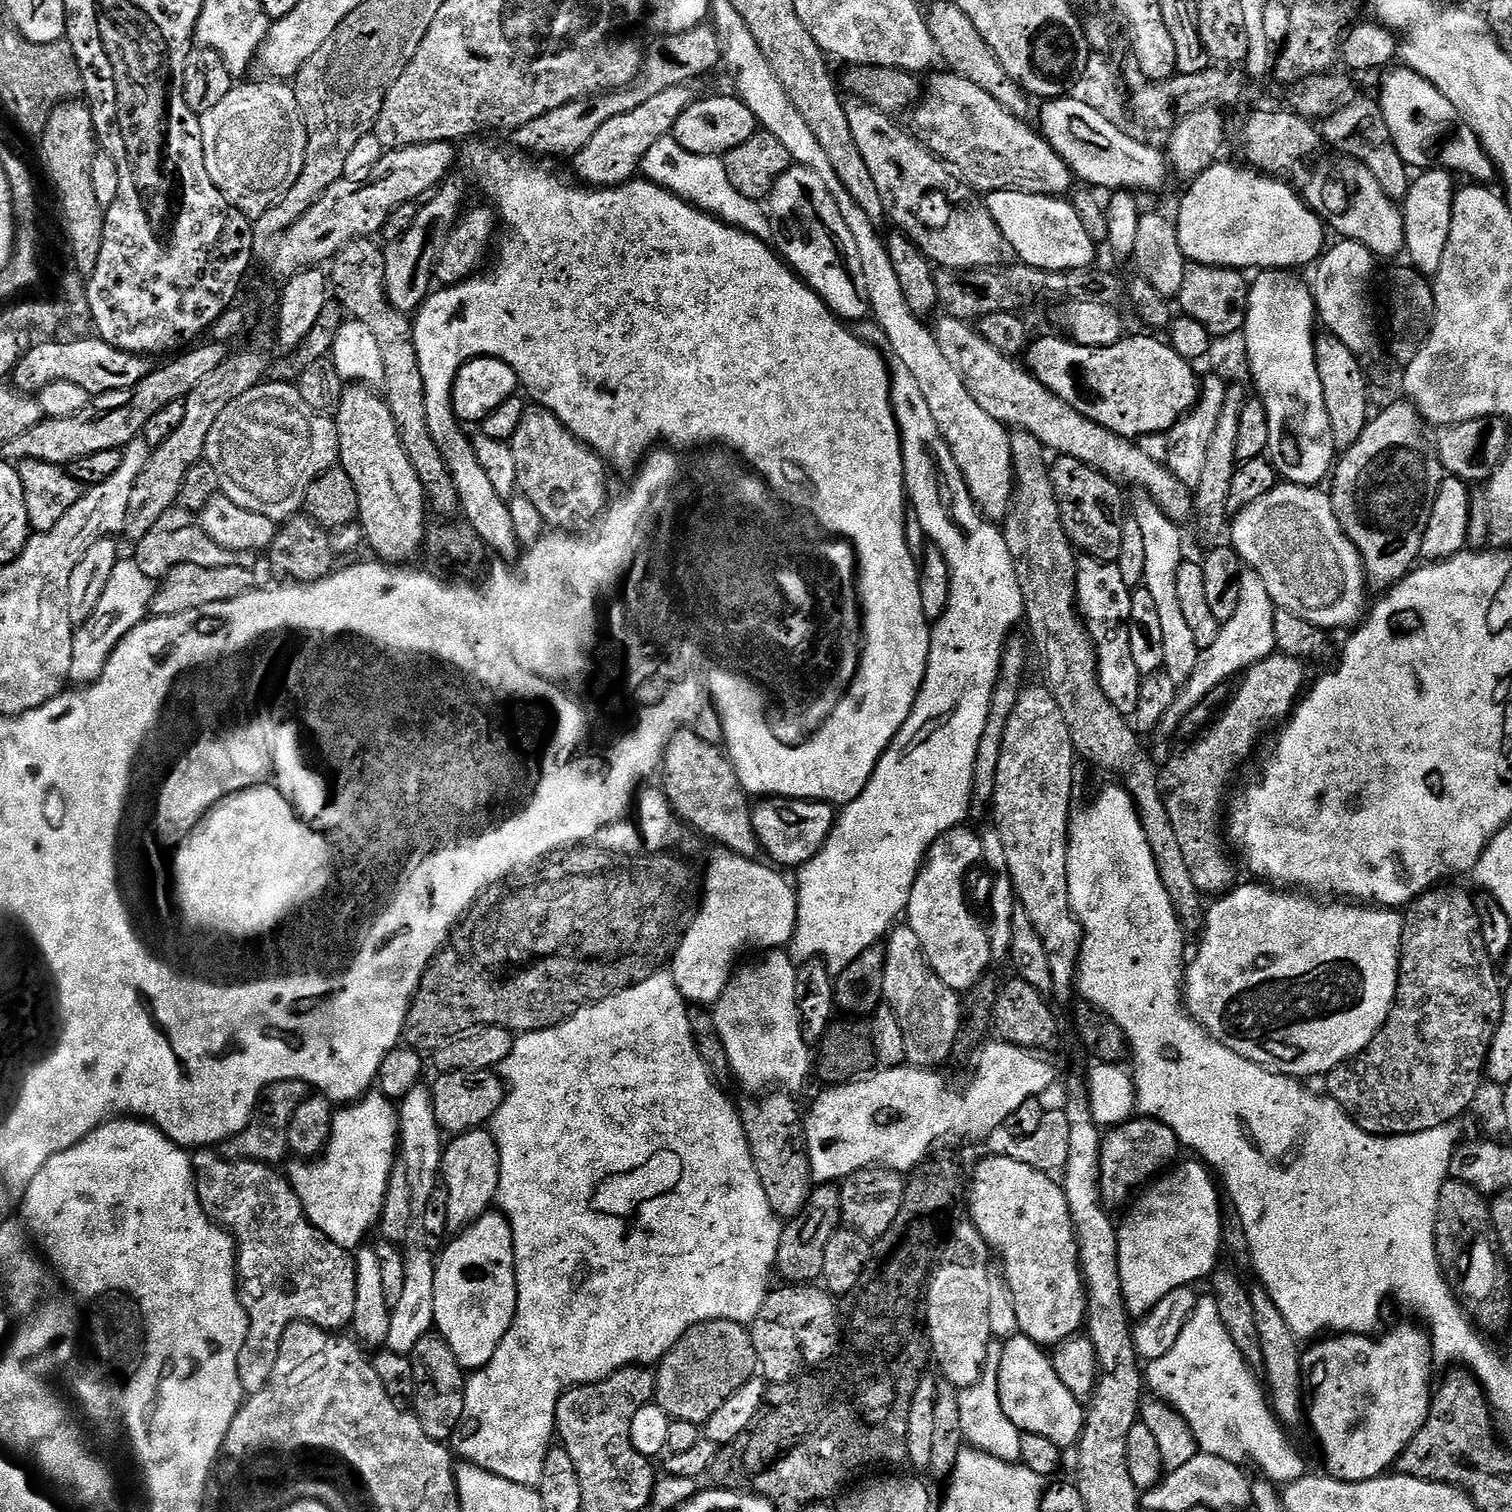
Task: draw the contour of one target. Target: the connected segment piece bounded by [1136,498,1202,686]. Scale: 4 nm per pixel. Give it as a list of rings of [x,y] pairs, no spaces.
[[[1143,498],[1136,504],[1136,524],[1140,527],[1140,540],[1144,543],[1144,572],[1142,584],[1150,590],[1155,604],[1158,605],[1158,619],[1162,625],[1162,639],[1166,645],[1163,671],[1167,672],[1177,686],[1183,686],[1194,674],[1196,660],[1202,655],[1196,647],[1196,639],[1182,615],[1182,606],[1178,602],[1178,570],[1185,559],[1180,549],[1180,531],[1178,525],[1164,513],[1150,498]]]

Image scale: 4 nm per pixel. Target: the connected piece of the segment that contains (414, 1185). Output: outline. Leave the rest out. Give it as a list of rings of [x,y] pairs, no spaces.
[[[424,1086],[410,1089],[403,1096],[398,1115],[400,1117],[398,1156],[410,1182],[412,1211],[416,1214],[423,1214],[426,1210],[426,1202],[430,1202],[430,1194],[434,1194],[436,1185],[441,1179],[446,1147],[446,1140],[443,1140],[445,1137],[442,1135],[442,1129],[434,1114],[431,1091]]]

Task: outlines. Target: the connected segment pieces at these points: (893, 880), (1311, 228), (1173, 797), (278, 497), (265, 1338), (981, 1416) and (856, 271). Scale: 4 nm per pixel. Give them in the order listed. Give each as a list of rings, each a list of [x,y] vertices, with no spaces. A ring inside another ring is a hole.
[[[896,362],[891,365],[890,379],[892,381],[892,411],[896,413],[896,424],[900,427],[900,449],[904,459],[906,496],[910,501],[911,511],[912,508],[916,511],[916,520],[920,523],[921,530],[932,539],[929,541],[944,556],[944,561],[948,567],[948,577],[950,578],[950,594],[946,602],[946,610],[941,614],[939,620],[931,625],[932,641],[930,642],[926,674],[924,681],[920,683],[920,691],[915,693],[912,700],[912,709],[906,718],[906,722],[897,730],[895,738],[888,743],[888,749],[880,755],[880,761],[876,763],[872,777],[866,782],[862,794],[858,794],[858,798],[848,800],[843,805],[843,807],[845,806],[844,812],[842,808],[842,811],[837,815],[836,823],[832,825],[832,832],[824,844],[824,849],[810,863],[803,865],[798,872],[800,888],[798,884],[798,891],[796,892],[796,932],[792,935],[791,951],[801,961],[817,958],[823,960],[827,964],[829,972],[833,974],[843,972],[844,968],[850,966],[850,962],[857,960],[867,948],[877,947],[889,935],[890,929],[897,923],[896,915],[899,912],[901,915],[907,909],[908,895],[914,886],[916,874],[920,870],[920,865],[924,863],[932,843],[944,832],[949,832],[952,828],[957,827],[963,821],[960,819],[963,818],[964,812],[966,816],[966,797],[971,793],[972,779],[974,778],[974,758],[978,754],[978,742],[982,742],[982,730],[986,730],[986,718],[992,705],[992,691],[996,686],[996,680],[1000,677],[1000,662],[1010,640],[1008,631],[1016,623],[1021,623],[1024,620],[1022,590],[1018,586],[1018,574],[1014,570],[1014,558],[1010,558],[1010,546],[1006,546],[1003,531],[995,523],[985,519],[983,515],[977,514],[974,511],[971,499],[963,498],[964,500],[960,500],[959,492],[965,491],[964,481],[952,457],[952,449],[942,438],[942,434],[938,430],[938,422],[934,422],[934,414],[930,414],[930,406],[926,406],[926,398],[922,398],[922,390],[918,390],[918,382],[914,378],[914,374],[910,374],[910,370],[906,370],[904,364]]]
[[[1217,162],[1207,168],[1201,176],[1196,177],[1187,185],[1188,193],[1180,200],[1180,209],[1174,215],[1174,223],[1176,233],[1178,234],[1178,242],[1184,251],[1185,261],[1195,264],[1214,264],[1218,268],[1234,268],[1237,270],[1249,270],[1248,268],[1256,268],[1255,270],[1301,270],[1309,264],[1315,265],[1319,261],[1322,253],[1325,251],[1324,244],[1324,228],[1326,232],[1326,224],[1317,213],[1308,207],[1307,203],[1298,195],[1285,181],[1280,178],[1273,178],[1267,174],[1253,174],[1251,171],[1243,172],[1240,168],[1235,168],[1232,164],[1224,164],[1225,162]]]
[[[1283,654],[1267,656],[1249,666],[1239,677],[1240,685],[1221,710],[1220,717],[1217,720],[1215,717],[1189,748],[1170,757],[1164,768],[1162,764],[1159,769],[1170,826],[1174,826],[1182,858],[1186,858],[1186,870],[1190,870],[1190,878],[1194,878],[1194,886],[1198,886],[1201,894],[1208,895],[1209,892],[1212,898],[1216,898],[1237,883],[1236,868],[1224,849],[1224,836],[1220,833],[1224,828],[1224,795],[1240,763],[1255,750],[1264,732],[1272,727],[1275,729],[1293,711],[1305,687],[1304,668],[1305,661]]]
[[[261,382],[218,414],[218,422],[214,422],[214,430],[210,430],[204,454],[207,463],[214,466],[224,496],[236,506],[282,524],[301,511],[304,494],[313,481],[337,463],[340,443],[335,419],[324,414],[314,415],[310,406],[302,402],[302,394],[295,383]]]
[[[212,1156],[201,1164],[199,1161],[196,1185],[209,1213],[221,1225],[233,1224],[236,1227],[238,1280],[242,1285],[242,1299],[248,1310],[249,1326],[244,1349],[240,1351],[240,1384],[245,1393],[251,1394],[268,1387],[268,1381],[272,1379],[272,1373],[276,1370],[276,1359],[280,1357],[280,1344],[284,1340],[285,1330],[297,1322],[317,1324],[320,1321],[324,1302],[322,1288],[326,1278],[332,1278],[330,1256],[335,1243],[309,1222],[302,1202],[292,1188],[291,1180],[283,1171],[260,1160],[221,1156]]]
[[[993,1342],[988,1348],[988,1357],[984,1363],[978,1382],[959,1393],[961,1406],[961,1434],[973,1448],[985,1452],[1003,1463],[1017,1463],[1022,1454],[1022,1433],[1002,1410],[1002,1398],[998,1390],[998,1370],[1002,1358],[1003,1343]]]
[[[799,166],[788,167],[788,169],[777,178],[776,185],[772,187],[771,196],[767,197],[766,215],[772,227],[771,239],[773,241],[776,240],[776,244],[774,243],[775,251],[787,261],[792,271],[795,272],[809,288],[813,288],[815,292],[823,298],[824,303],[836,313],[837,317],[845,318],[844,316],[849,316],[850,319],[856,320],[855,322],[863,321],[865,317],[869,315],[870,305],[866,299],[866,285],[864,282],[864,275],[862,274],[862,258],[858,258],[858,246],[854,242],[854,234],[850,234],[850,226],[846,226],[846,222],[842,218],[842,214],[838,210],[838,206],[830,194],[830,190],[826,186],[826,182],[822,182],[822,178],[818,178],[818,174],[814,174],[814,170],[810,170],[809,168],[801,168]]]

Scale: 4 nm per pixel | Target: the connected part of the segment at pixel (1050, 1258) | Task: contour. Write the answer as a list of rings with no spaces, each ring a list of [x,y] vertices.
[[[1001,1154],[1001,1156],[992,1156],[989,1160],[984,1160],[976,1168],[976,1173],[970,1176],[970,1196],[972,1192],[972,1216],[971,1223],[976,1225],[976,1229],[982,1234],[982,1238],[988,1243],[989,1249],[1000,1251],[1000,1260],[1004,1263],[1002,1275],[1008,1282],[1008,1288],[1012,1292],[1014,1298],[1014,1310],[1018,1314],[1018,1326],[1020,1332],[1025,1336],[1029,1336],[1035,1344],[1041,1346],[1059,1346],[1066,1340],[1071,1340],[1077,1335],[1076,1332],[1085,1327],[1086,1317],[1088,1314],[1088,1290],[1084,1287],[1084,1275],[1080,1273],[1080,1244],[1076,1240],[1076,1228],[1072,1225],[1072,1215],[1070,1214],[1070,1206],[1064,1197],[1064,1189],[1059,1183],[1056,1184],[1051,1175],[1047,1172],[1039,1172],[1030,1166],[1026,1166],[1026,1162],[1018,1162],[1012,1156]]]

